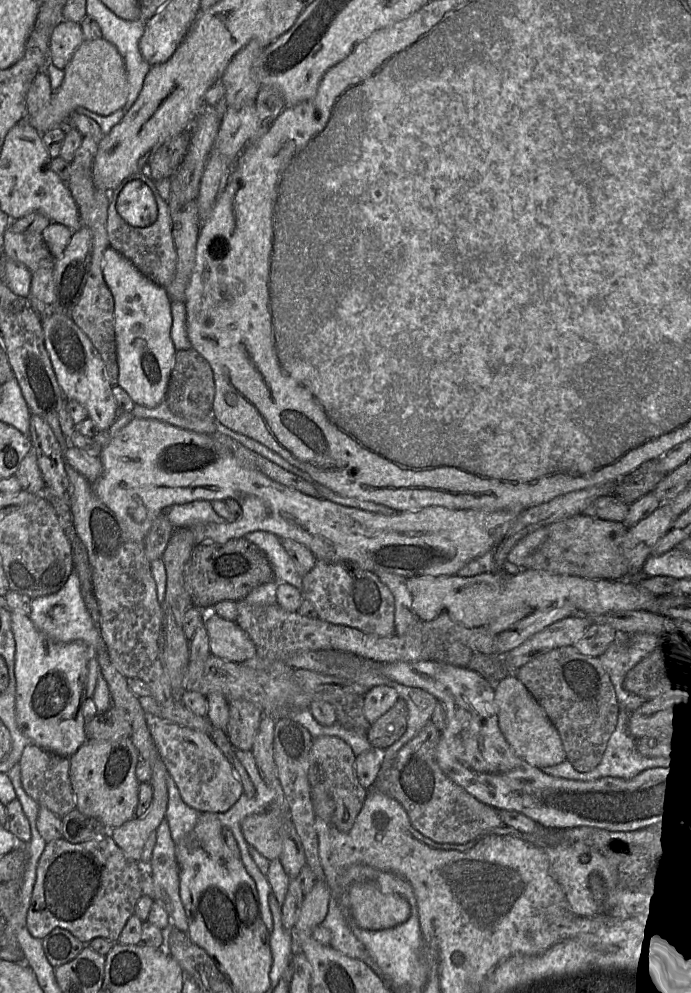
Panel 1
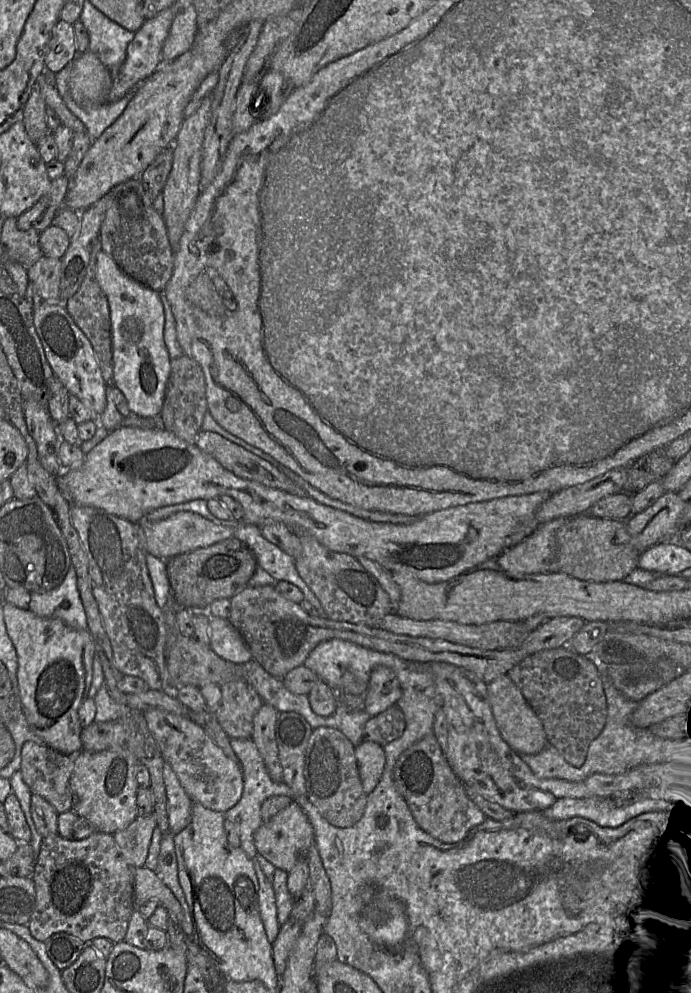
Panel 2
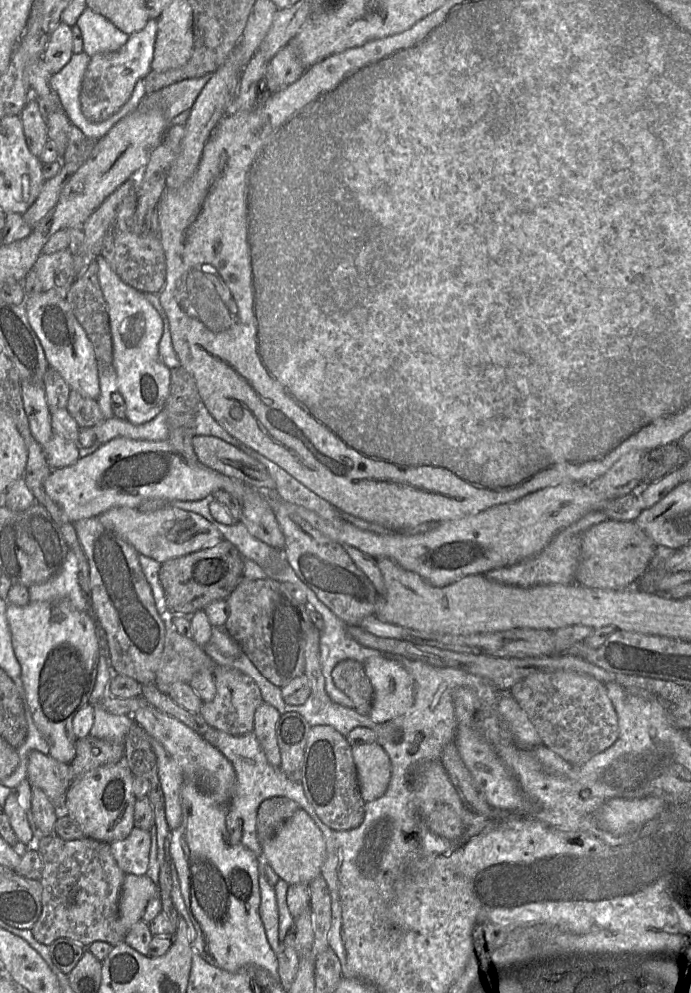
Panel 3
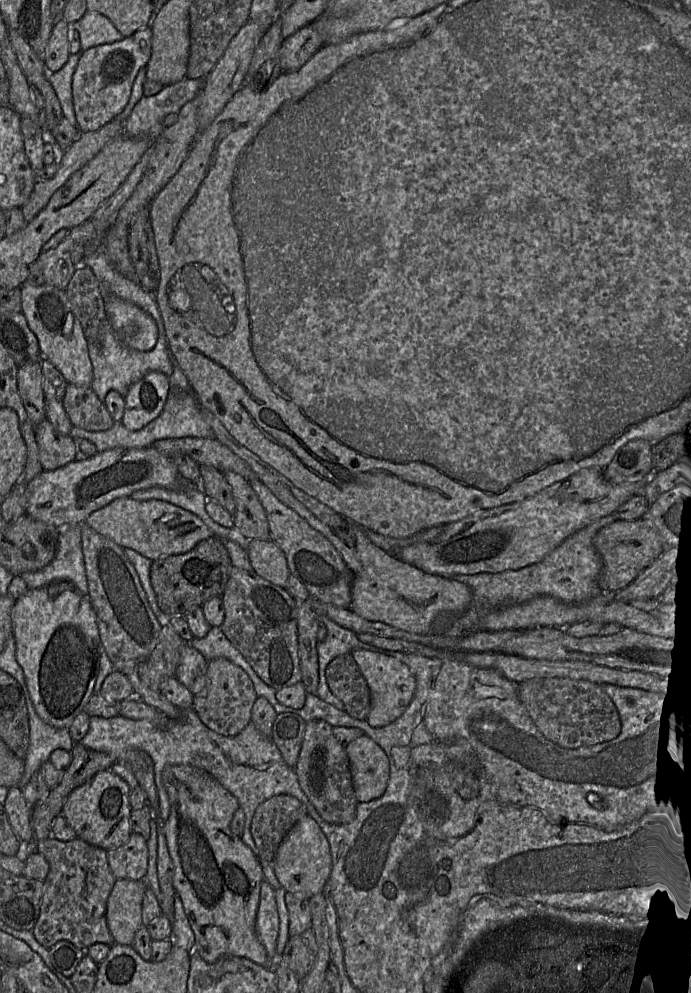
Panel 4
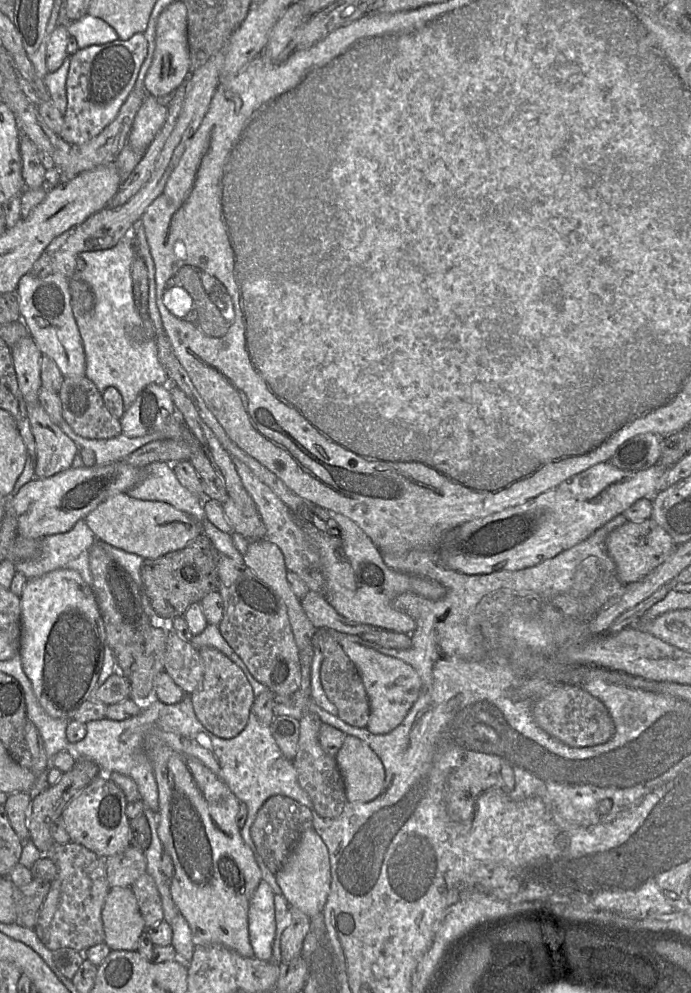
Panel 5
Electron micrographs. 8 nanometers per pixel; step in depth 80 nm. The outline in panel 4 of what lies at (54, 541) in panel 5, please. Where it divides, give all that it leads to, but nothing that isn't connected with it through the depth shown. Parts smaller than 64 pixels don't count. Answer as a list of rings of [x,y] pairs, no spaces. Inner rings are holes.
[[[81,525],[60,530],[55,558],[44,568],[21,574],[28,589],[37,589],[56,581],[71,582],[88,595],[88,581],[82,550]]]

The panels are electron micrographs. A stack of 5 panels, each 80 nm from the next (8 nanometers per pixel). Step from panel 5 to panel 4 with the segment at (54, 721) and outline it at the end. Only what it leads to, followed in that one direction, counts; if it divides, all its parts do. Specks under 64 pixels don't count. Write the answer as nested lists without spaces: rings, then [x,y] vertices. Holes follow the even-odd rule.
[[[27,686],[22,689],[29,718],[30,742],[24,761],[24,774],[18,786],[23,788],[28,784],[33,773],[44,764],[50,761],[51,753],[56,749],[72,750],[74,741],[69,730],[66,728],[56,728],[43,721],[33,706]]]

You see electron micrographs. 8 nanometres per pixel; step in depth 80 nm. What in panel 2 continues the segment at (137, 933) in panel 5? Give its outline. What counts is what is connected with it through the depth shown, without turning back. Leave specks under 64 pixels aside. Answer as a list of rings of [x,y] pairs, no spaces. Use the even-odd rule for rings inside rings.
[[[137,868],[135,870],[134,904],[141,907],[150,900],[156,900],[168,911],[169,915],[178,915],[182,908],[173,893],[152,870]]]

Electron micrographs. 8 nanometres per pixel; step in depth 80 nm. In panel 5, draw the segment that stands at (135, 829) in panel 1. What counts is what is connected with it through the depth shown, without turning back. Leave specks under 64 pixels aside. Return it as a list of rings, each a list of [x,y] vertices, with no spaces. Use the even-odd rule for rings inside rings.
[[[129,846],[124,851],[106,858],[107,880],[111,888],[131,887],[146,873],[147,860],[144,852]]]

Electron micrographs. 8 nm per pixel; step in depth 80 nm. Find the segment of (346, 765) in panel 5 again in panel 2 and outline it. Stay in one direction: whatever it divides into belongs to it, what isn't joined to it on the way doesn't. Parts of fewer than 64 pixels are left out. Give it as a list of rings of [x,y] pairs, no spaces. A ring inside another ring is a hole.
[[[362,742],[355,747],[359,776],[364,792],[371,794],[383,774],[386,757],[382,746],[373,742]]]

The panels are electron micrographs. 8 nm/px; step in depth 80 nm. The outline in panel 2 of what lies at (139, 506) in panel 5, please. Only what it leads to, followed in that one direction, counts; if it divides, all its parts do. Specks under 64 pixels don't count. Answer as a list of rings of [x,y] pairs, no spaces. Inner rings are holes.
[[[177,512],[165,520],[157,522],[144,519],[138,524],[145,537],[147,553],[163,560],[230,539],[234,534],[234,528],[217,525],[192,512]]]

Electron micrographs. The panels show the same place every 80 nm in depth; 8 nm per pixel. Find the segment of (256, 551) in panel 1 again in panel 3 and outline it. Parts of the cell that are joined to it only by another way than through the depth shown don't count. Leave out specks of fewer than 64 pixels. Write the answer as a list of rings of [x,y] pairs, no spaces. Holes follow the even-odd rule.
[[[224,539],[211,547],[163,562],[159,580],[169,612],[167,618],[171,614],[191,616],[213,601],[226,600],[243,578],[243,568],[243,556],[231,542]]]

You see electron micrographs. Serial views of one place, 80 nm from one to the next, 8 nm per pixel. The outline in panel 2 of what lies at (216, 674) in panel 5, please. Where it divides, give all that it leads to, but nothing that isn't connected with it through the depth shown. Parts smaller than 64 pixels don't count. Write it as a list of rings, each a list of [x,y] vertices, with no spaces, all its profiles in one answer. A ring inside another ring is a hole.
[[[245,680],[227,682],[220,687],[221,702],[215,717],[230,739],[252,737],[253,720],[263,705],[254,688]]]

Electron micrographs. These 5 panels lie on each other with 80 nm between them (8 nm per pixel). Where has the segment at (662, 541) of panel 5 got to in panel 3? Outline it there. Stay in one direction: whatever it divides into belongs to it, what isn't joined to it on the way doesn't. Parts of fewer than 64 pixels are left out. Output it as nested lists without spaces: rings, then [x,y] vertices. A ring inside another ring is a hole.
[[[607,520],[590,527],[582,536],[576,582],[591,588],[622,590],[636,586],[650,567],[657,546],[634,521]]]

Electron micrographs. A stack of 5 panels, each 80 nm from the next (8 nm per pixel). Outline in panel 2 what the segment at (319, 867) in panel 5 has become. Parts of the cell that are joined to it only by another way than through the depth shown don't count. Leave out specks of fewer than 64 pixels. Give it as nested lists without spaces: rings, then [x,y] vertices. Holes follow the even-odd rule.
[[[292,801],[254,833],[254,845],[257,852],[268,860],[276,869],[289,872],[299,859],[306,858],[306,853],[315,842],[315,833],[307,815],[297,802]]]

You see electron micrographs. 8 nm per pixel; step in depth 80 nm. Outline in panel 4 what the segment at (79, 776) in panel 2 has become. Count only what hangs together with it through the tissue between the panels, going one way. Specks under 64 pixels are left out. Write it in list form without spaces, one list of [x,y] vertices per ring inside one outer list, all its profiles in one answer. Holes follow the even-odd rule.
[[[109,769],[100,771],[83,785],[74,789],[65,801],[62,814],[77,837],[106,851],[124,845],[130,838],[129,785]]]

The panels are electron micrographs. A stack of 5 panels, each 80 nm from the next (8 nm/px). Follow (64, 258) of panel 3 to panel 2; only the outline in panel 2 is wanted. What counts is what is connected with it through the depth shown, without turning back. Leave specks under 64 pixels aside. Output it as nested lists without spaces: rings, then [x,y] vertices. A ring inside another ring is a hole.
[[[43,256],[27,268],[28,279],[44,301],[61,302],[60,259]]]

